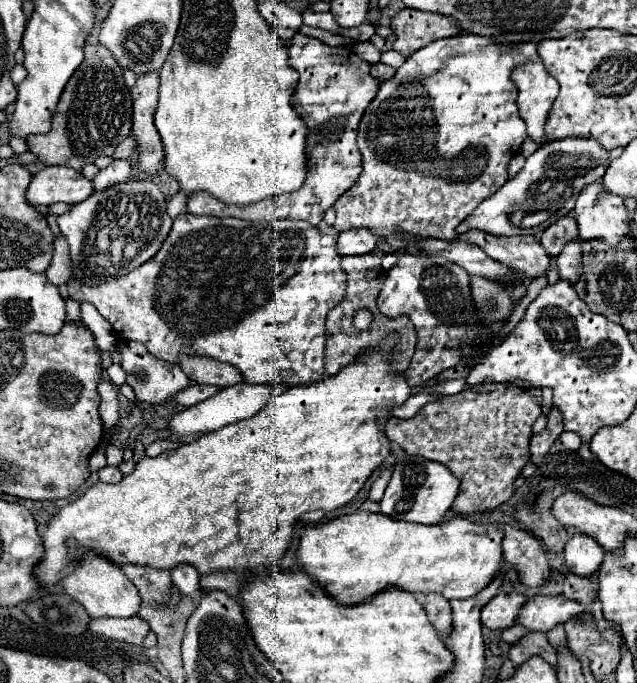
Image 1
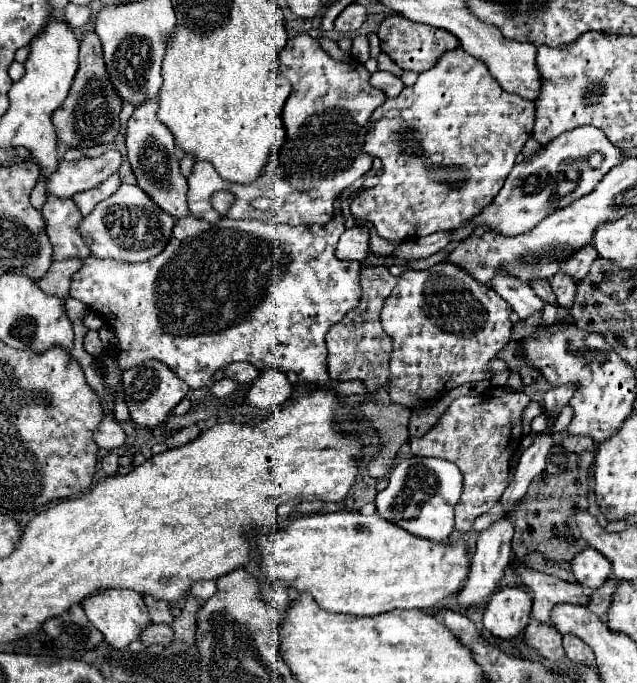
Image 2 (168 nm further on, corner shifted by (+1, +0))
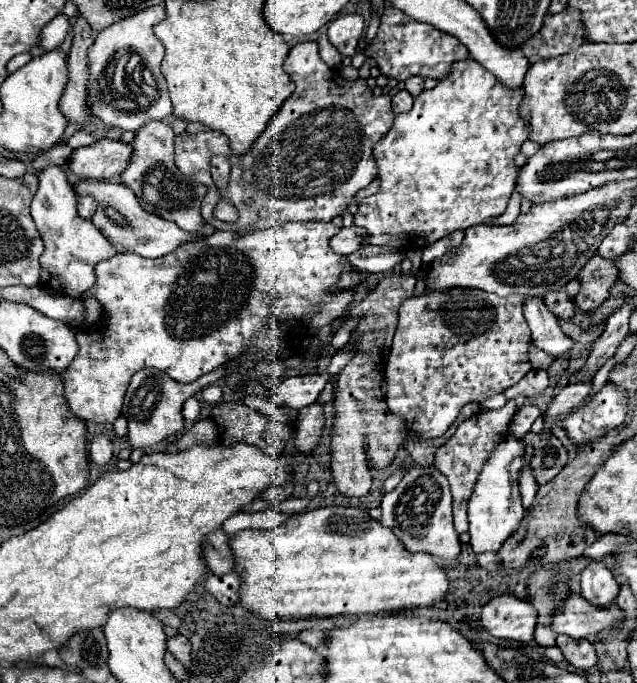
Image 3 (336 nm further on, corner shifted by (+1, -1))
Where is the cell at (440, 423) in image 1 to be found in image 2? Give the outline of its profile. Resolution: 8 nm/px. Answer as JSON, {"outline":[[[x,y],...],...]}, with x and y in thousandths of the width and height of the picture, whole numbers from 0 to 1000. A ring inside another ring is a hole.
{"outline":[[[769,567],[757,578],[719,581],[706,590],[688,619],[662,640],[647,640],[644,654],[659,669],[691,669],[719,681],[728,698],[728,719],[716,739],[716,775],[741,775],[747,757],[766,751],[797,710],[801,672],[819,646],[819,605],[832,581],[797,567]]]}

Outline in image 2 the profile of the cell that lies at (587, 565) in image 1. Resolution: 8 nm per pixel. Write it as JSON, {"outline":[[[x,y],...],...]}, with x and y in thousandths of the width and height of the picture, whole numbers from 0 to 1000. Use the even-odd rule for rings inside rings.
{"outline":[[[923,801],[911,810],[904,810],[904,816],[898,818],[898,839],[907,854],[914,854],[926,862],[939,862],[958,845],[961,827],[945,810]]]}

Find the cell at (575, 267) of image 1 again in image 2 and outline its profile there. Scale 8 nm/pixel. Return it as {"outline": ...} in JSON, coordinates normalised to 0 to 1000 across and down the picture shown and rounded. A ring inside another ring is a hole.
{"outline":[[[876,397],[876,400],[870,403],[870,408],[863,408],[863,417],[867,417],[870,429],[873,429],[876,444],[879,444],[882,449],[898,449],[901,432],[904,432],[904,414],[901,414],[901,408],[898,408],[895,403]]]}

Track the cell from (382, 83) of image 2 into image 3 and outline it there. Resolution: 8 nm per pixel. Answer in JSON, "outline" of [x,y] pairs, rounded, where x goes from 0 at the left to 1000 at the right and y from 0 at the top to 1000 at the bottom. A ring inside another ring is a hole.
{"outline":[[[628,132],[619,143],[615,143],[615,158],[622,167],[631,167],[631,164],[641,164],[650,152],[650,143],[644,141],[641,132]]]}

